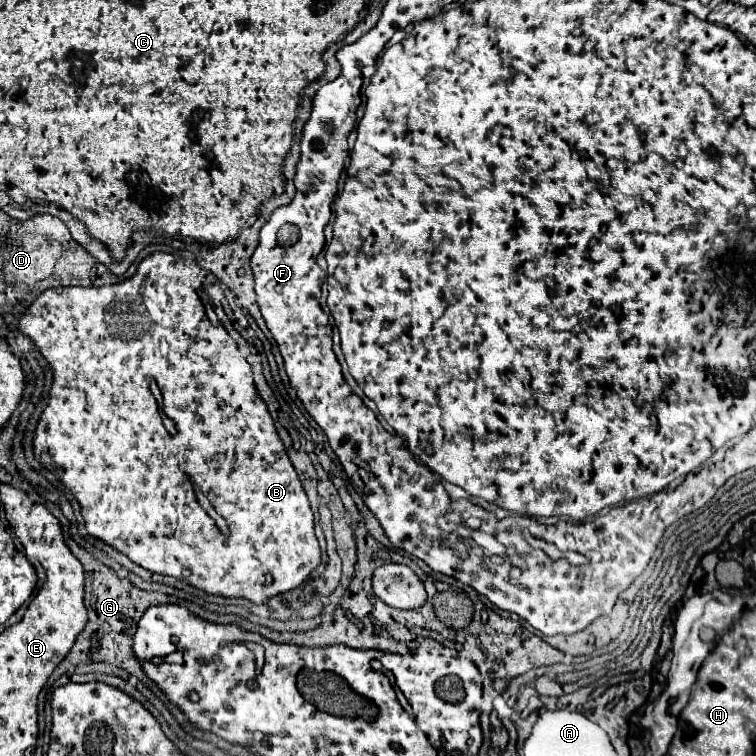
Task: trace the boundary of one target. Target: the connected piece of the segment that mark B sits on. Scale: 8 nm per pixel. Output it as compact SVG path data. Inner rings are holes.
M155 252L147 256L141 264L139 270L133 278L123 280L113 286L103 286L103 288L83 288L83 286L67 286L67 288L49 288L45 290L29 308L29 314L25 312L21 316L19 330L27 334L35 346L41 350L41 354L47 358L47 362L53 368L53 388L51 388L51 398L41 414L39 426L35 430L35 452L49 452L55 464L63 468L61 482L71 488L73 496L81 504L81 514L85 518L87 532L95 538L101 538L109 546L117 548L123 552L129 560L135 564L157 572L157 574L167 574L175 576L179 580L185 580L187 584L205 590L207 594L221 594L229 598L247 598L255 604L265 604L271 596L287 592L291 588L297 588L311 570L317 568L321 560L321 548L317 544L315 532L313 532L313 512L309 508L307 494L299 482L299 476L287 458L287 452L283 448L281 438L275 432L273 420L265 408L265 402L255 390L253 378L251 378L251 366L247 364L245 356L241 354L237 346L237 336L231 336L231 332L225 328L225 318L215 320L207 314L207 280L205 274L201 272L199 264L195 262L195 256L191 252L185 254L165 254L165 252ZM149 378L153 378L163 394L163 404L165 404L165 414L171 418L175 424L175 436L167 434L163 420L159 418L159 408L157 402L149 390ZM195 492L203 492L215 512L227 522L229 534L223 534L215 520L201 508Z

